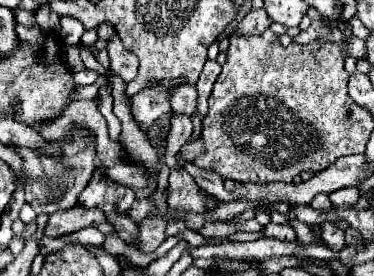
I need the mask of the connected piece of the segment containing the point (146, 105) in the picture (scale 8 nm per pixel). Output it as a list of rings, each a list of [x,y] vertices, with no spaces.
[[[177,78],[177,80],[163,80],[159,84],[153,84],[151,88],[141,90],[139,94],[135,94],[131,98],[131,114],[135,118],[135,122],[139,124],[139,128],[145,132],[157,118],[161,118],[163,114],[167,114],[171,110],[171,102],[169,96],[171,92],[185,84],[185,78]]]

